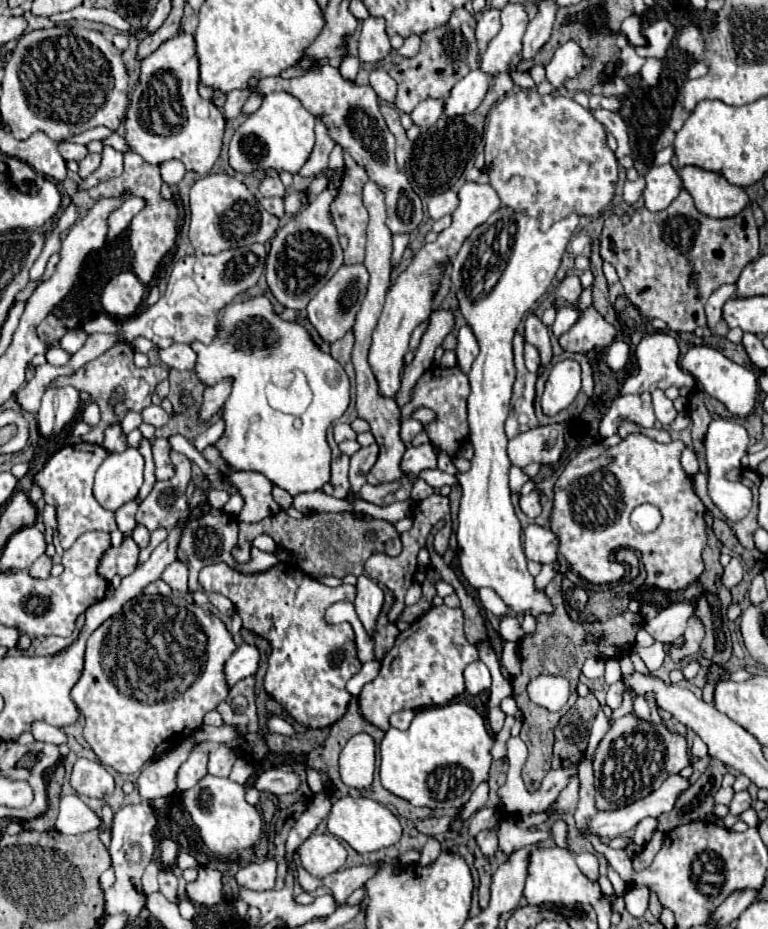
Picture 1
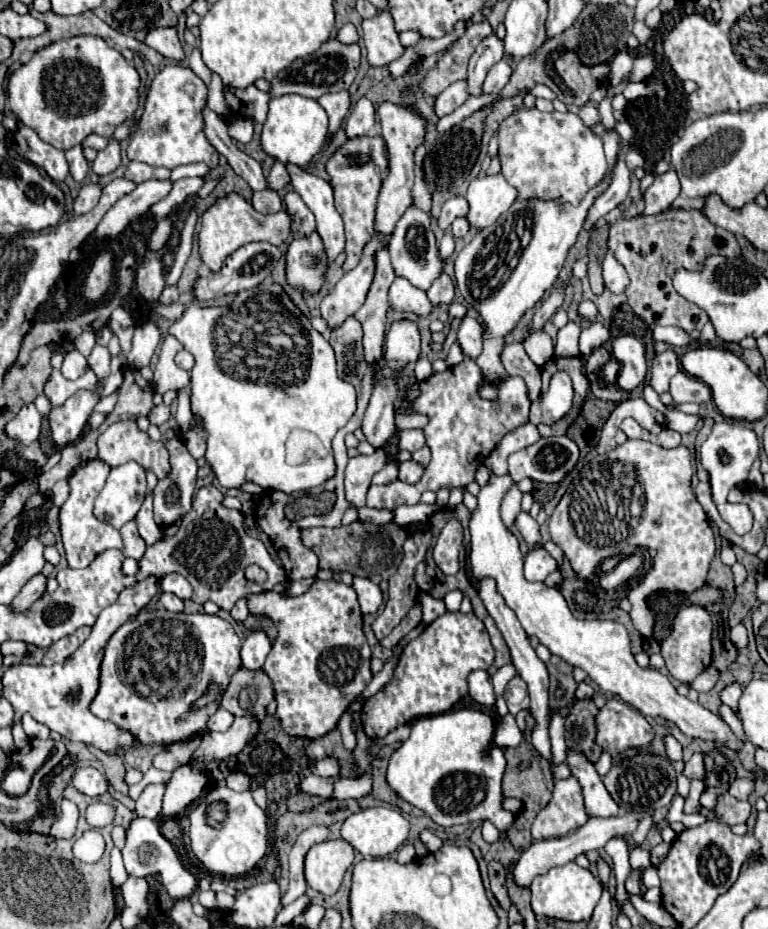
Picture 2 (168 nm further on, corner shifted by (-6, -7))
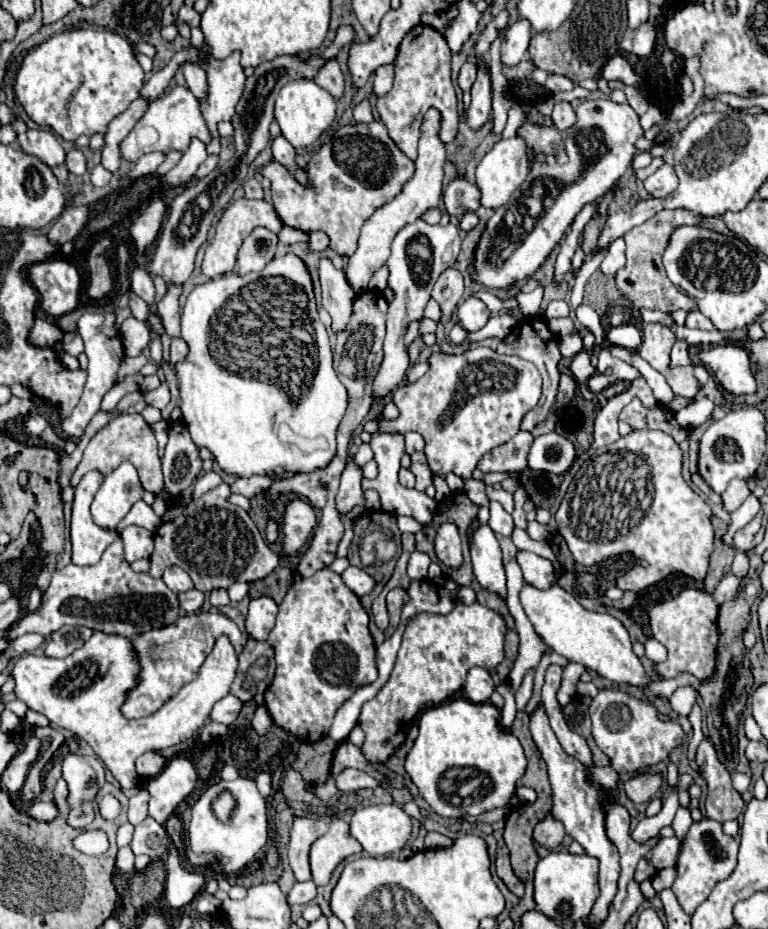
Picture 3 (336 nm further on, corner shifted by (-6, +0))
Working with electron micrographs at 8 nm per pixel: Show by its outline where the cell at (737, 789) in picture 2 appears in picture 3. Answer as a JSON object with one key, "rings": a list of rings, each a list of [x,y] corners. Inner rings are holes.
{"rings":[[[736,772],[736,774],[732,774],[732,782],[734,782],[734,790],[744,794],[748,790],[748,786],[750,786],[750,776],[742,774],[742,772]]]}

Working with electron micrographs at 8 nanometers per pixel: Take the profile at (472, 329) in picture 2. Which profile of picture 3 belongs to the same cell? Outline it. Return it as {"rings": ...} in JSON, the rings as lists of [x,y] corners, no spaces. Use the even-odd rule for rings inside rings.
{"rings":[[[468,298],[458,306],[458,320],[466,332],[478,332],[490,318],[490,310],[478,298]]]}

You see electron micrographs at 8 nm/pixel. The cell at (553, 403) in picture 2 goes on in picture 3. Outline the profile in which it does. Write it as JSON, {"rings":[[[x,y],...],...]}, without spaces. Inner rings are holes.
{"rings":[[[526,318],[524,322],[520,322],[520,324],[500,342],[500,346],[498,346],[496,352],[500,352],[500,354],[514,354],[514,356],[520,356],[520,358],[524,358],[524,360],[530,360],[530,362],[534,362],[534,364],[538,366],[538,370],[540,370],[540,374],[542,374],[542,380],[544,380],[542,398],[540,398],[538,406],[536,406],[534,410],[530,410],[530,412],[524,416],[524,420],[522,420],[522,428],[524,428],[524,430],[534,430],[534,426],[548,416],[548,412],[550,412],[550,402],[554,402],[554,400],[556,400],[556,394],[558,394],[558,382],[560,382],[558,362],[562,360],[562,356],[560,356],[560,352],[558,352],[558,342],[556,342],[556,338],[554,338],[554,334],[548,330],[546,320],[542,320],[542,318]]]}

